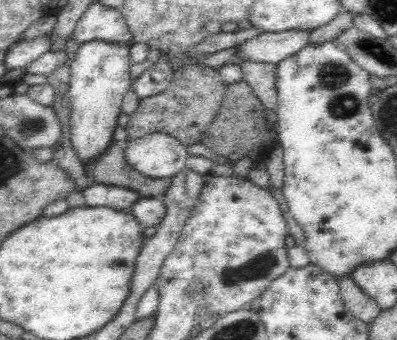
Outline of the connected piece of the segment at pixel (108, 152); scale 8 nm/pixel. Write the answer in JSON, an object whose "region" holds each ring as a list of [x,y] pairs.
{"region":[[[112,140],[108,148],[86,163],[84,172],[93,183],[133,190],[140,197],[161,198],[172,180],[146,178],[130,167],[124,154],[124,144]]]}

